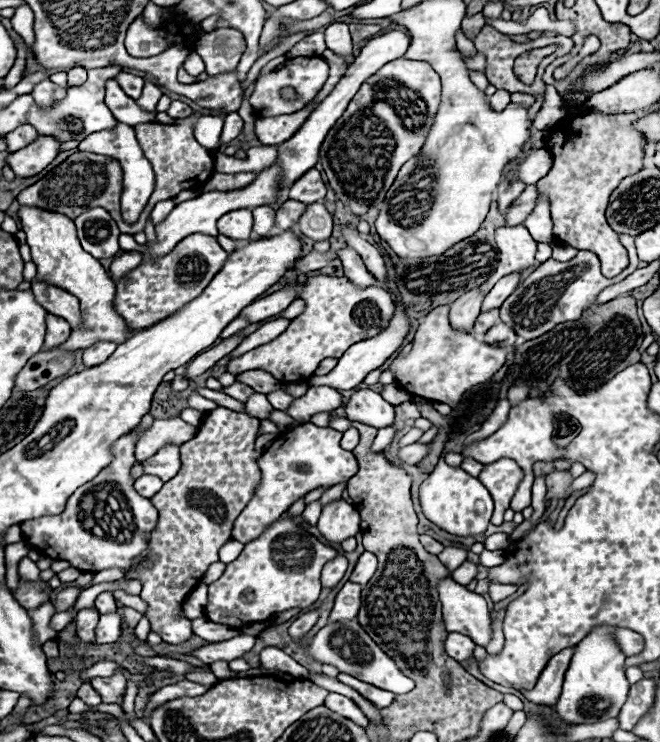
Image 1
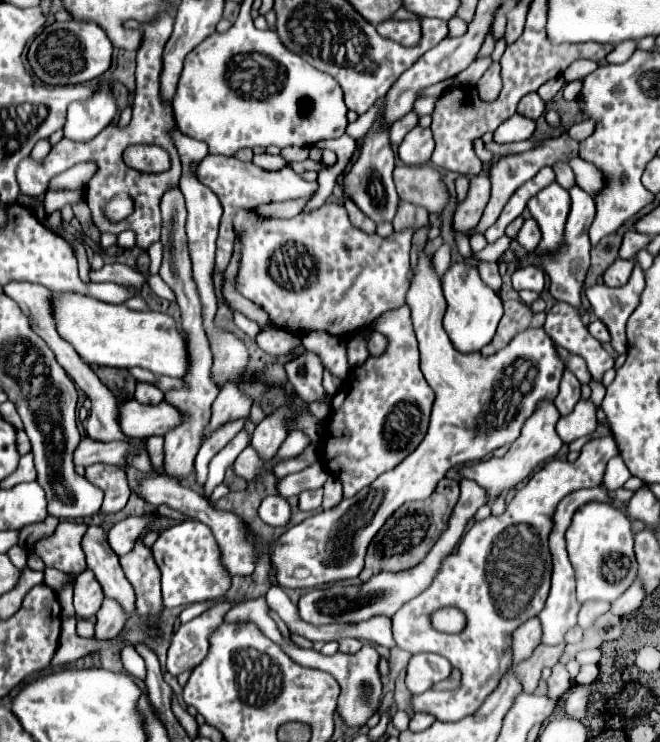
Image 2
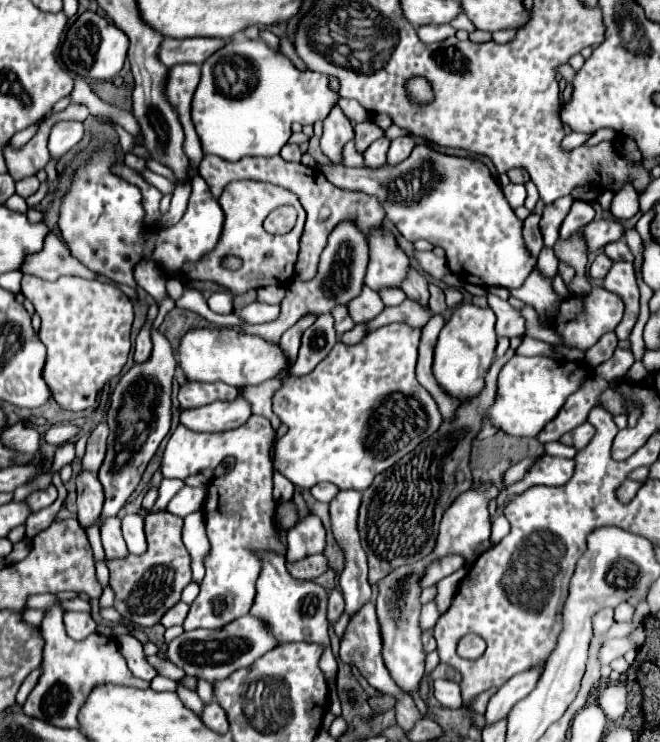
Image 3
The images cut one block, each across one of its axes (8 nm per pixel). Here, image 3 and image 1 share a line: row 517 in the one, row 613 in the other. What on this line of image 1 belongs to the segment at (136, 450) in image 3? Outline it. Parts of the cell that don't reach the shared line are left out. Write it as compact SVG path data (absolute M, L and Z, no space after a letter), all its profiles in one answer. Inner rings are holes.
M102 592L102 594L96 598L96 608L98 608L100 614L116 612L116 600L114 600L112 592Z

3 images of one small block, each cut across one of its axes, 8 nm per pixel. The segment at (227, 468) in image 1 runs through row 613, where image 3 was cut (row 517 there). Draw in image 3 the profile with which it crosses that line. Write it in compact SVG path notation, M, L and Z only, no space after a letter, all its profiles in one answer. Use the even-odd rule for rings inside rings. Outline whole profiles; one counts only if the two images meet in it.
M168 510L152 512L144 520L148 550L142 556L128 556L124 560L108 562L110 586L116 592L114 608L136 626L148 628L160 622L160 618L180 602L182 588L192 582L190 554L182 542L182 518Z

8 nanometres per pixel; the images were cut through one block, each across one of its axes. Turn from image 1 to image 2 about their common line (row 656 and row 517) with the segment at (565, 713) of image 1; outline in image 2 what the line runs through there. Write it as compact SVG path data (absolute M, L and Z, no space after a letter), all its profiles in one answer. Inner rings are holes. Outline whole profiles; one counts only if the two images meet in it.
M588 502L574 514L566 532L568 556L576 570L578 600L606 600L614 602L628 590L638 574L638 562L634 556L634 534L630 520L610 502Z

